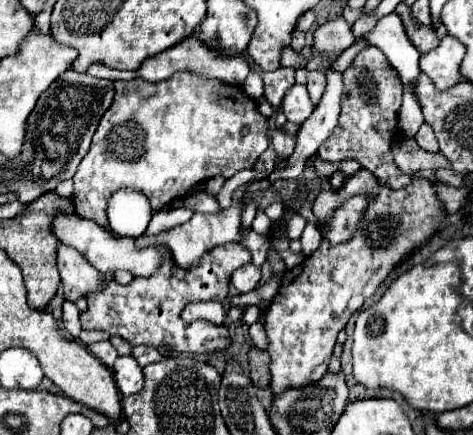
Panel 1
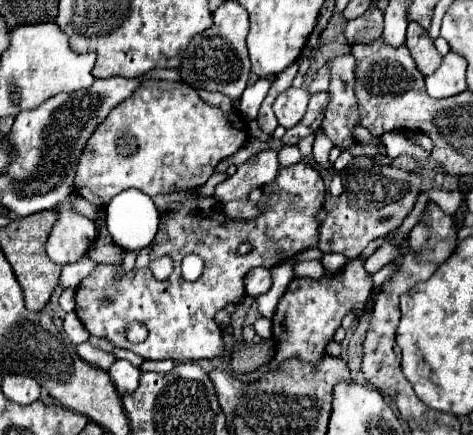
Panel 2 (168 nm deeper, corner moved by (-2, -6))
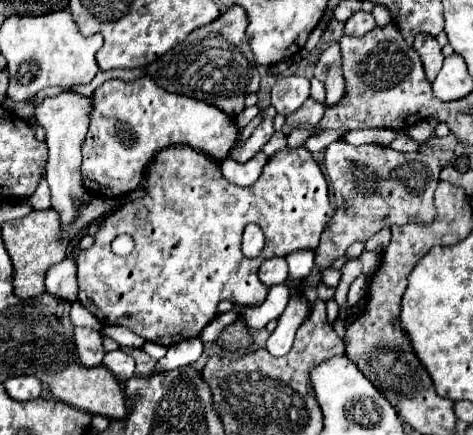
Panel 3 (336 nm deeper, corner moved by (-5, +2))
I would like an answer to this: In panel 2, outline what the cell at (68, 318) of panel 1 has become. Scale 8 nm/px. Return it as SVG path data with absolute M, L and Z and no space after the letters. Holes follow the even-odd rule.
M68 312L64 318L64 332L70 336L70 340L74 344L82 344L88 340L88 332L84 332L84 326L80 324L80 320L76 320L74 312Z

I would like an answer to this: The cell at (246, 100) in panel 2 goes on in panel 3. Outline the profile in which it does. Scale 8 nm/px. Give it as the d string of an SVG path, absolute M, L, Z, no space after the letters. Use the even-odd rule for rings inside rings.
M253 106L253 108L245 108L239 116L235 116L235 126L239 128L239 130L243 130L255 116L259 114L259 108L257 106Z

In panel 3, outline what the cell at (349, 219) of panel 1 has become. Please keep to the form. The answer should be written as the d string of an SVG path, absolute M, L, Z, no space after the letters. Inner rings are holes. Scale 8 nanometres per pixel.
M337 140L325 148L325 170L333 184L337 210L323 230L319 246L315 248L313 274L305 278L311 288L321 284L321 272L331 268L331 264L341 258L353 242L369 240L381 228L389 228L393 224L431 224L435 220L433 192L439 184L441 172L437 156L425 152L405 154L377 144L351 146Z

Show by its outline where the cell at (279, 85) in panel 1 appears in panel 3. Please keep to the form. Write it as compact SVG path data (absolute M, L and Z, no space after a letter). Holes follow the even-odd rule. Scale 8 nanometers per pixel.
M271 106L263 112L265 114L265 118L263 118L263 122L255 128L255 132L243 142L243 144L235 144L235 148L231 148L231 158L233 160L237 160L237 162L247 162L247 160L251 160L267 142L269 142L269 138L273 136L273 116L277 114Z

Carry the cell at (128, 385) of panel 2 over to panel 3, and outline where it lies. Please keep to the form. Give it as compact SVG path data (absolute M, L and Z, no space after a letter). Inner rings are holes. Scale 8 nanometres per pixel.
M113 350L113 352L105 354L103 366L107 366L117 376L119 382L127 382L133 376L135 360L129 354L125 354L123 350Z

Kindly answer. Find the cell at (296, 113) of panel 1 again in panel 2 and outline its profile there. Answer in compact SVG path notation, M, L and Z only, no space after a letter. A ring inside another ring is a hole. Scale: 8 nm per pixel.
M292 86L286 92L282 92L274 102L274 114L276 114L278 122L284 128L296 126L306 114L308 100L310 100L310 92L306 88L294 88Z

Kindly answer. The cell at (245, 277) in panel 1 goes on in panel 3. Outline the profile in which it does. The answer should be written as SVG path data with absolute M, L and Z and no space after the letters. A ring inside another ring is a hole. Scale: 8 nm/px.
M269 258L261 264L259 278L267 286L285 284L287 282L287 260L285 258Z

